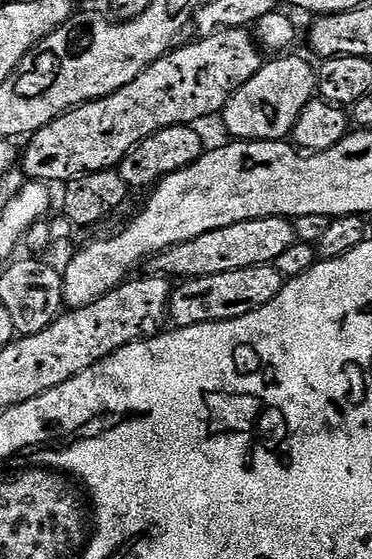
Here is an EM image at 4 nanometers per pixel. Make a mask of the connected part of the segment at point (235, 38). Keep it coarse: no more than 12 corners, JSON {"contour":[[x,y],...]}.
{"contour":[[249,29],[157,58],[29,135],[20,170],[67,183],[158,130],[221,115],[263,66]]}

